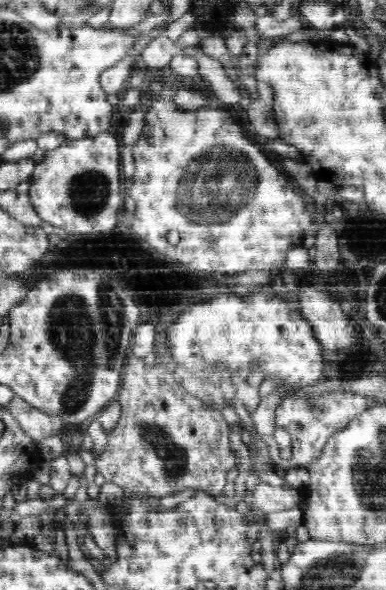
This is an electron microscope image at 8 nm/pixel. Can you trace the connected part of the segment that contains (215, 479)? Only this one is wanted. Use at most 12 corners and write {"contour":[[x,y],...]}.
{"contour":[[131,356],[96,459],[151,504],[222,498],[232,427]]}

